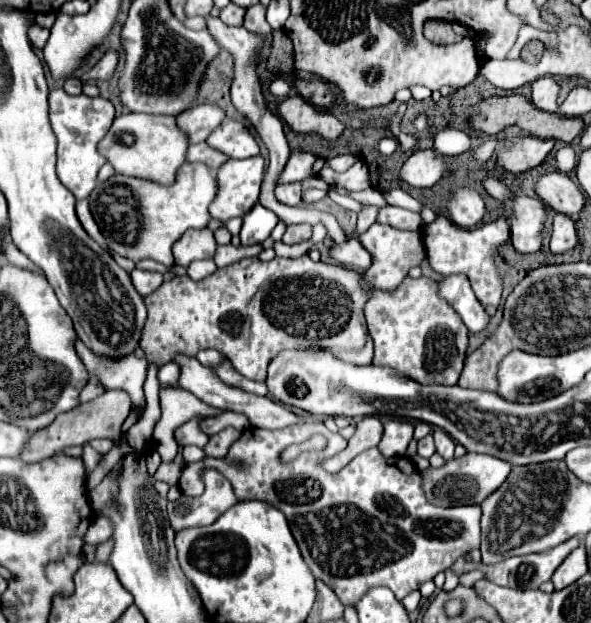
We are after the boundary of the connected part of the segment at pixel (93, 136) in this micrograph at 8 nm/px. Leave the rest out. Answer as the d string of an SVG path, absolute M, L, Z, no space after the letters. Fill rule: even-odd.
M53 89L49 93L49 119L53 133L57 137L57 175L61 183L77 197L77 199L89 199L91 191L97 187L97 173L107 163L103 155L99 155L97 145L111 129L111 123L115 119L113 105L103 97L71 97L63 89Z

